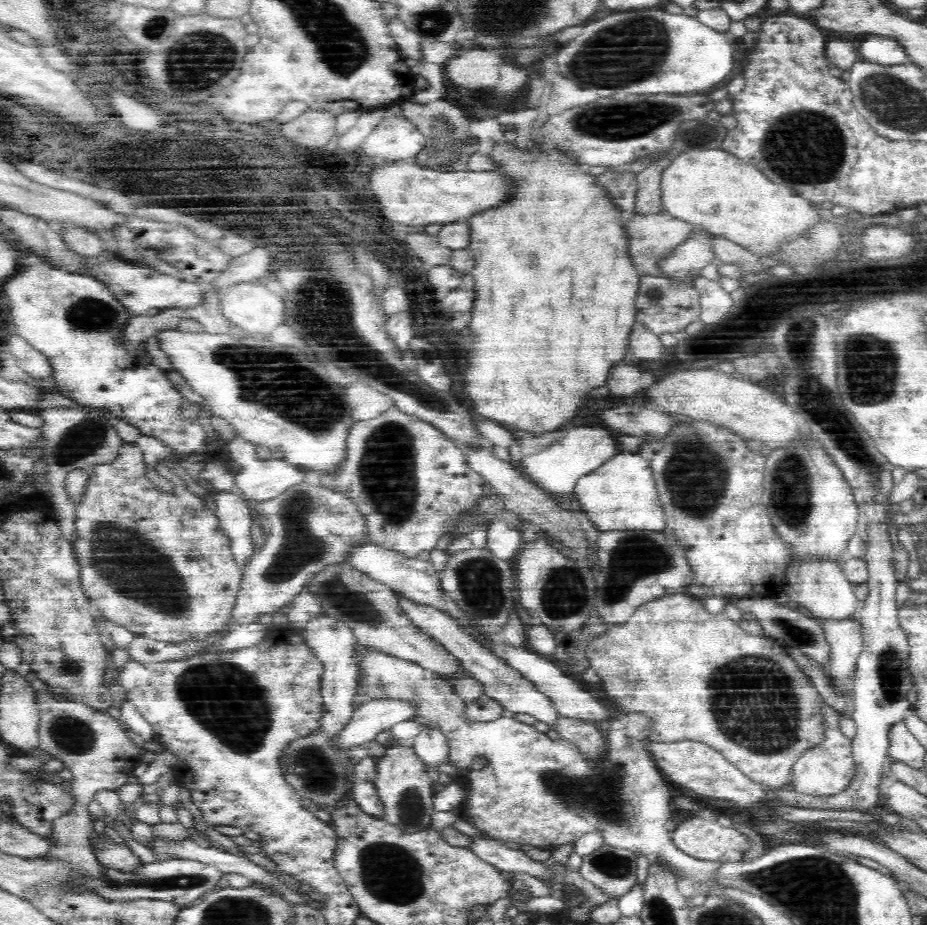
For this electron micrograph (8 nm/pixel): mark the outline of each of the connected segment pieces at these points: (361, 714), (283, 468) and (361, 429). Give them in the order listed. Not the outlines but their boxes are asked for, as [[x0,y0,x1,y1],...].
[[340,697,418,748],[225,433,305,504],[321,405,486,556]]

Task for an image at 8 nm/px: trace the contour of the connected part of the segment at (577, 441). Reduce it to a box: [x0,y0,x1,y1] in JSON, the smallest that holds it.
[510,428,616,502]

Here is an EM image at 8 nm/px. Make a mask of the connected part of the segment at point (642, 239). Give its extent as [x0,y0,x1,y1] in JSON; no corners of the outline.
[627,210,696,275]

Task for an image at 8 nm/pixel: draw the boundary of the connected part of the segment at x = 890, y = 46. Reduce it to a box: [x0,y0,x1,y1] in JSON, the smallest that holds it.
[857,36,910,66]

